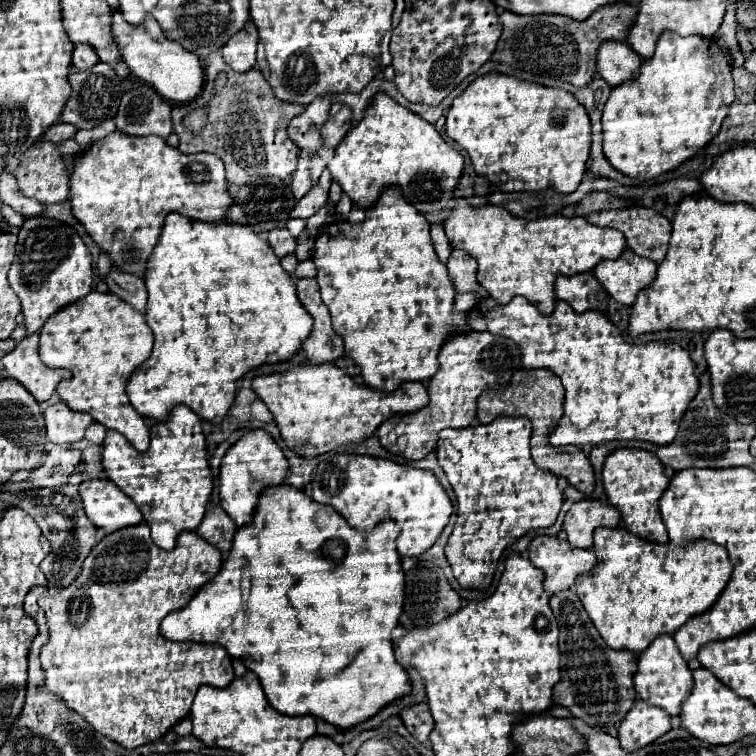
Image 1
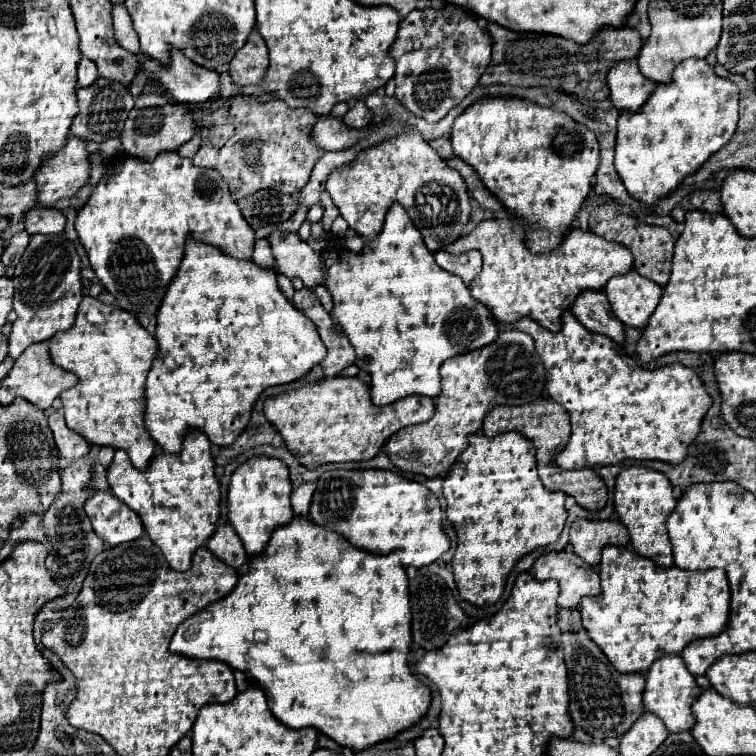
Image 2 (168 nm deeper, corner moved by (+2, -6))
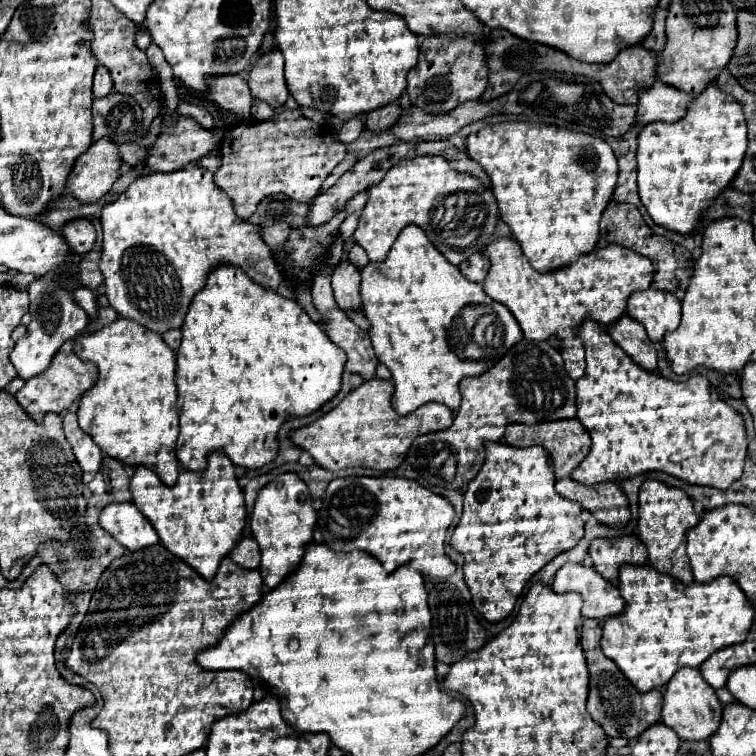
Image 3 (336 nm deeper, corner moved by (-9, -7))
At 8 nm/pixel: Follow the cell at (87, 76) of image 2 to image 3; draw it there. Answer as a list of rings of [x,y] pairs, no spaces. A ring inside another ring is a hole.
[[[99,65],[95,71],[95,83],[93,83],[93,95],[95,97],[105,97],[113,91],[113,79],[111,73],[107,71],[107,67]]]

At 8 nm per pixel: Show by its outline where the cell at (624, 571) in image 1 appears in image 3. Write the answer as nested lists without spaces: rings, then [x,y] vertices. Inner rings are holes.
[[[623,565],[619,573],[619,591],[625,599],[625,611],[623,615],[611,617],[603,623],[601,647],[603,653],[623,671],[623,675],[627,675],[637,691],[665,687],[681,667],[701,667],[701,663],[707,661],[715,651],[743,643],[755,619],[753,605],[731,577],[719,577],[711,583],[683,585],[681,581],[655,571],[651,565]]]

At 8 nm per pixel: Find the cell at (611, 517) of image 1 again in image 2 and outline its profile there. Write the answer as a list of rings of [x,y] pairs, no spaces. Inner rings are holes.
[[[578,518],[570,526],[570,546],[588,564],[600,562],[600,552],[606,544],[626,546],[628,530],[618,520],[584,520]]]

